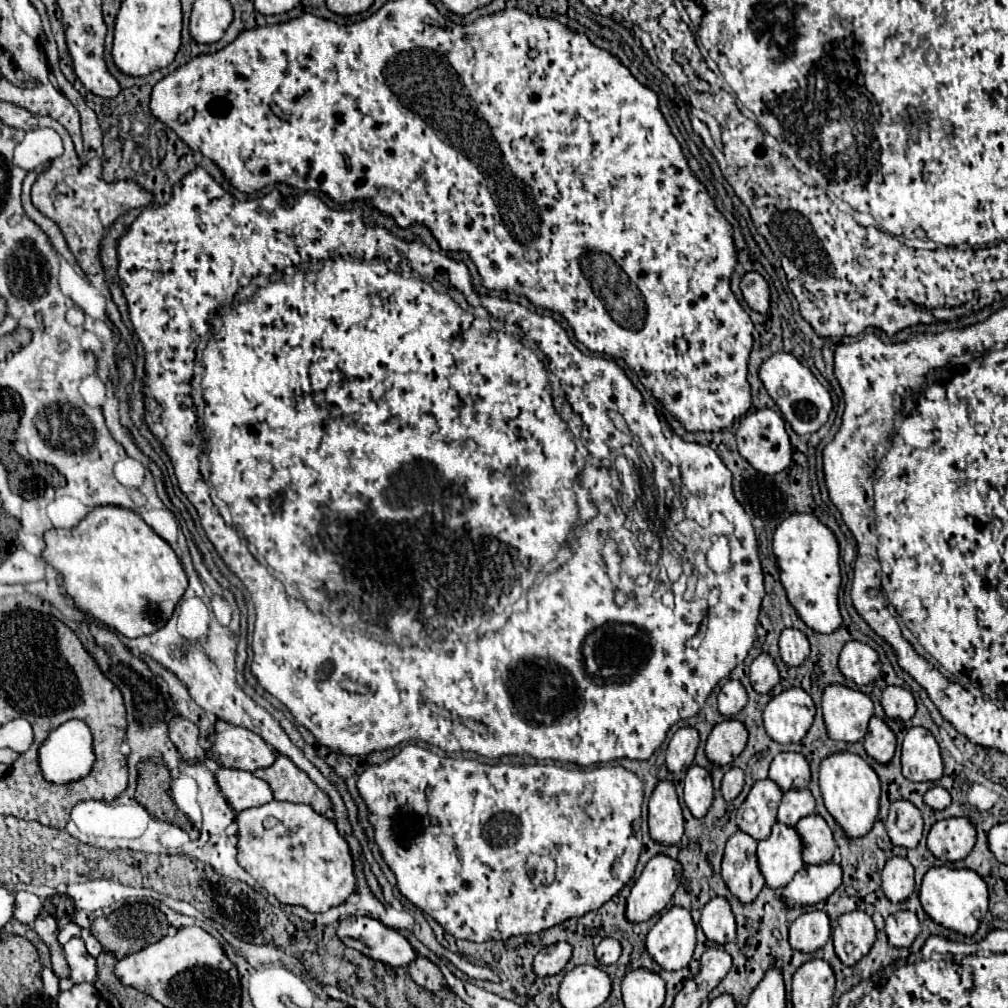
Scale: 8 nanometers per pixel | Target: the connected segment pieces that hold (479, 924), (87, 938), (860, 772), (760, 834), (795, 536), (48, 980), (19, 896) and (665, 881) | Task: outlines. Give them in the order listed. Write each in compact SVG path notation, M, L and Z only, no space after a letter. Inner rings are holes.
M418 745L404 747L398 755L394 755L390 761L382 765L368 765L368 769L358 779L358 791L364 797L370 821L374 825L374 837L376 843L388 863L388 867L396 873L398 889L400 893L420 907L424 913L428 913L432 919L436 919L446 933L468 939L476 943L484 943L488 939L508 939L510 935L528 935L528 933L540 933L544 929L550 929L566 919L582 917L588 911L594 911L602 907L606 901L610 901L634 875L634 869L638 865L638 857L642 851L642 831L640 831L640 809L644 799L642 781L636 777L636 773L616 765L616 767L594 767L594 769L564 769L558 765L514 765L514 763L498 763L498 765L486 765L476 759L466 757L438 757L436 753L422 749ZM530 853L538 855L552 855L556 861L556 877L554 883L548 887L534 887L524 863Z
M86 931L86 933L82 935L82 939L84 939L86 949L88 949L88 953L90 953L90 955L98 957L98 955L102 953L102 945L100 945L100 941L98 941L98 939L96 939L92 933L88 933L88 931Z
M842 751L826 757L826 761L820 765L820 791L826 809L842 825L848 837L862 837L872 829L872 823L878 817L880 781L874 769L860 755Z
M770 779L756 781L736 815L740 831L748 833L758 841L766 839L770 835L772 825L776 823L780 799L782 791L778 789L778 785L774 785L774 781Z
M794 513L784 519L774 531L774 555L780 569L780 581L786 589L788 601L800 615L800 619L818 633L832 633L842 625L838 609L840 591L840 549L838 539L830 527L826 527L816 515Z
M44 967L42 971L42 981L44 981L44 993L50 995L50 997L56 997L58 995L58 975L50 969L50 967Z
M18 891L16 893L16 909L14 909L14 919L20 923L32 923L34 917L38 917L42 911L42 899L34 893L28 891Z
M664 853L652 857L630 891L626 917L634 923L642 923L662 911L678 889L680 877L682 865L678 859Z

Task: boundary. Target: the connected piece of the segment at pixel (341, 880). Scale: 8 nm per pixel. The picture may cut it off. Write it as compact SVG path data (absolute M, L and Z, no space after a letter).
M270 801L260 807L240 811L238 821L238 863L276 895L280 903L304 905L308 911L328 911L344 903L356 889L352 853L348 841L338 833L332 819L314 813L310 805Z

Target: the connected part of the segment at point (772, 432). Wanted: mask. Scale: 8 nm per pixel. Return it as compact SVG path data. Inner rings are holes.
M760 409L746 415L740 423L740 429L736 431L736 443L738 443L738 453L760 473L768 475L780 473L792 461L792 445L784 429L784 419L772 409Z

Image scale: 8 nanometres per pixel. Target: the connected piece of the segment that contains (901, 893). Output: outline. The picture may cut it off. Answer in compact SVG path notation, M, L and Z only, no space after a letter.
M892 857L882 869L882 889L890 901L904 901L914 891L914 867L902 857Z

